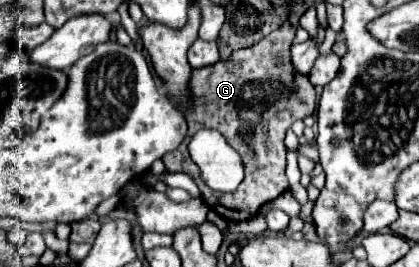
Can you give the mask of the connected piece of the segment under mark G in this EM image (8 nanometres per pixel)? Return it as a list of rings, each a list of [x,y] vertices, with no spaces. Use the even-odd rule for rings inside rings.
[[[289,20],[269,36],[261,38],[257,44],[249,48],[235,50],[227,60],[217,62],[215,66],[205,66],[193,70],[189,78],[189,134],[185,142],[173,154],[165,154],[163,164],[165,172],[187,172],[195,178],[199,192],[203,196],[203,202],[215,210],[219,216],[231,222],[243,222],[251,220],[261,204],[277,198],[287,190],[287,178],[285,178],[285,132],[295,120],[303,120],[313,114],[315,110],[315,88],[311,86],[309,78],[301,78],[301,74],[293,74],[293,66],[289,66],[289,48],[295,38],[295,28],[289,24]],[[241,110],[253,110],[253,118],[261,118],[259,122],[253,122],[249,132],[245,132],[245,120],[241,116]],[[201,128],[217,128],[225,136],[225,140],[239,152],[245,164],[245,178],[241,186],[233,194],[219,194],[215,190],[209,190],[199,180],[197,166],[193,164],[187,144],[191,136]]]

